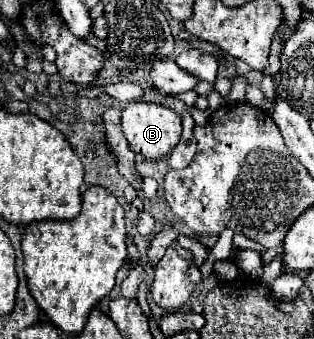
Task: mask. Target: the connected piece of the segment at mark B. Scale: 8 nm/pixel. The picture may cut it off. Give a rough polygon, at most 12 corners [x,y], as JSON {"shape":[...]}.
{"shape":[[130,102],[122,132],[132,152],[160,160],[182,122],[162,104]]}

